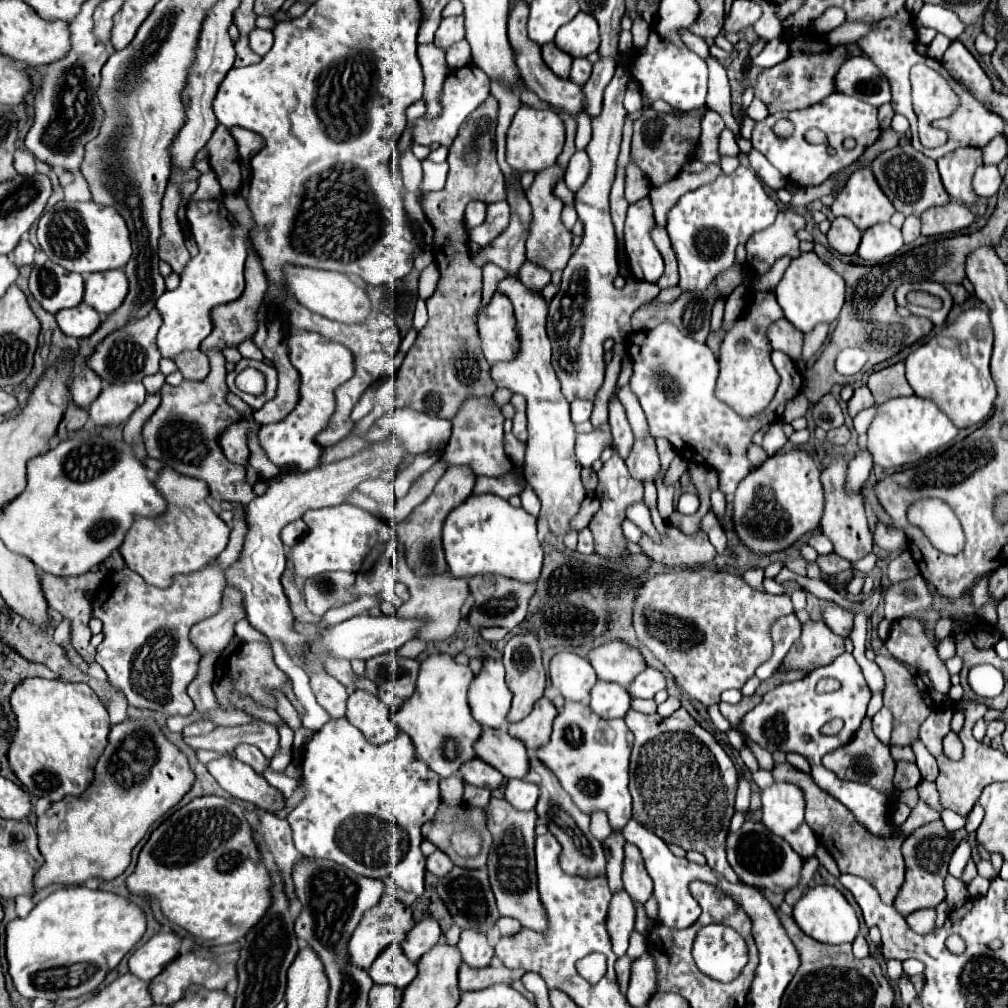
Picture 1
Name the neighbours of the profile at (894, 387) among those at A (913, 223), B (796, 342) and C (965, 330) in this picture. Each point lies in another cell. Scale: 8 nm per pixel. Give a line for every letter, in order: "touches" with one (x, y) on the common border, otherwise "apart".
A: apart
B: apart
C: touches (909, 385)

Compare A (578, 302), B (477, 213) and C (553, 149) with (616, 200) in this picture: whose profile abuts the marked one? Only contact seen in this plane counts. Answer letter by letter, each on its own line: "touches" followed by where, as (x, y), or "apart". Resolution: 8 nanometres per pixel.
A: touches (610, 207)
B: apart
C: apart

